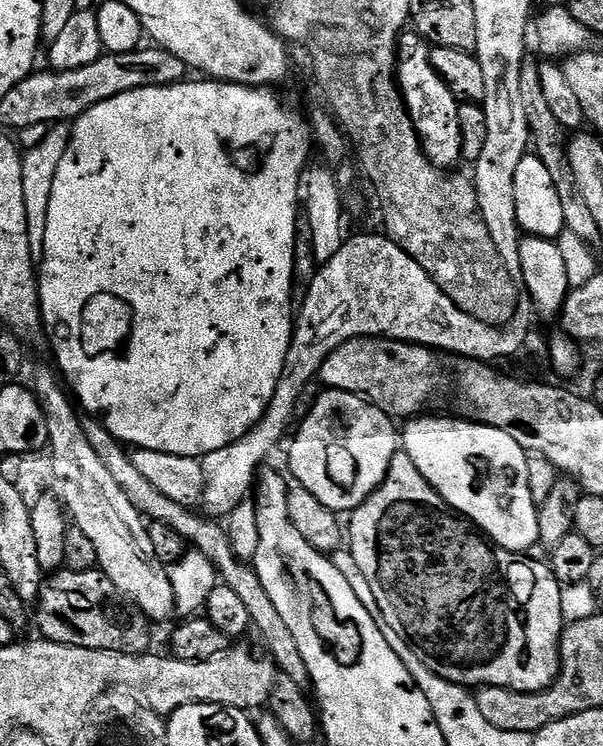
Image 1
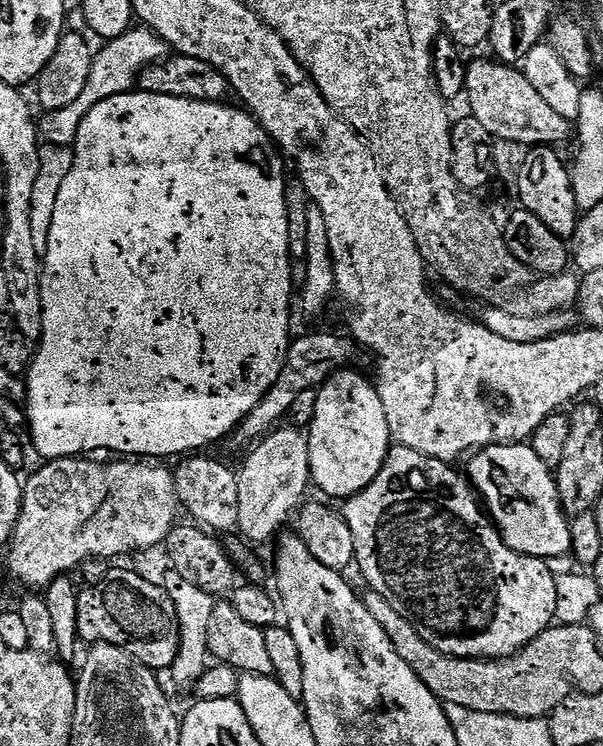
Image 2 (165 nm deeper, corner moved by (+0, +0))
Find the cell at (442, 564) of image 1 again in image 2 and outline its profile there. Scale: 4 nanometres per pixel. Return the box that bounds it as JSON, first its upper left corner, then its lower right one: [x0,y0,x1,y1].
[344,446,561,660]

